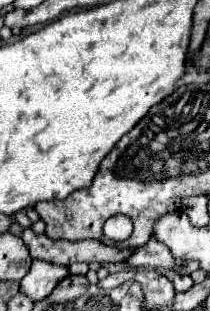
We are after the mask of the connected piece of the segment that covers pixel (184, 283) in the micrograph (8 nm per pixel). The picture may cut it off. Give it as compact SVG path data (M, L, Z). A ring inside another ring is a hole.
M166 271L166 277L170 277L172 279L172 283L174 283L174 289L178 291L178 293L182 293L182 291L188 291L194 283L192 283L192 279L188 277L188 275L178 275L176 271Z

